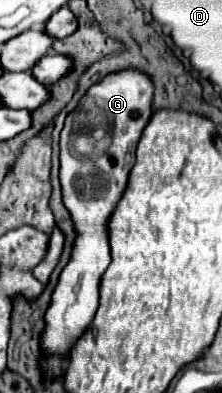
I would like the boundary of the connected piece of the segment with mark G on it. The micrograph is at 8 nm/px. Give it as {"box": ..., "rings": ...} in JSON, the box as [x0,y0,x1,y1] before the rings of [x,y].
{"box":[40,69,152,377],"rings":[[[126,69],[112,73],[80,99],[78,107],[68,113],[60,133],[62,201],[70,211],[76,239],[70,261],[60,273],[58,285],[52,293],[52,303],[46,311],[46,329],[40,343],[46,355],[42,363],[46,377],[62,373],[62,363],[68,357],[70,347],[90,325],[98,309],[100,279],[110,265],[108,221],[120,201],[120,195],[126,191],[128,175],[136,161],[138,139],[152,115],[152,93],[152,83],[142,71]]]}

